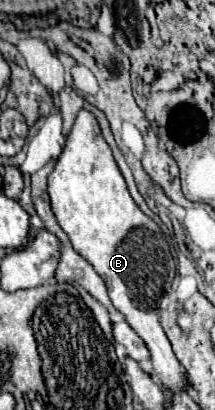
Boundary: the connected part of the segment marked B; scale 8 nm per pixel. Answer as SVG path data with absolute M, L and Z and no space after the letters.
M87 110L77 114L67 144L49 174L49 198L57 224L69 236L75 252L79 252L103 278L113 306L147 344L161 384L171 392L179 392L185 386L183 368L157 316L157 294L159 298L163 296L165 282L173 274L175 262L161 228L133 202L111 148L101 136L95 116Z

